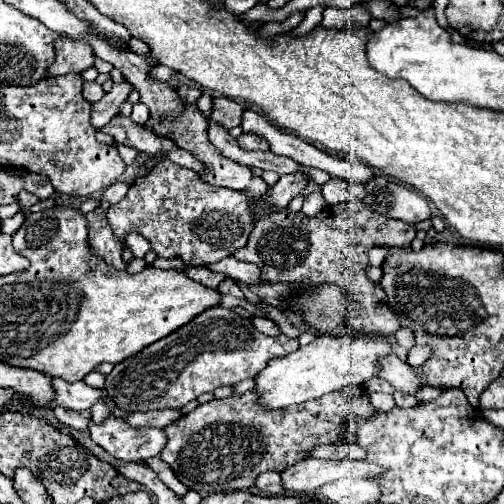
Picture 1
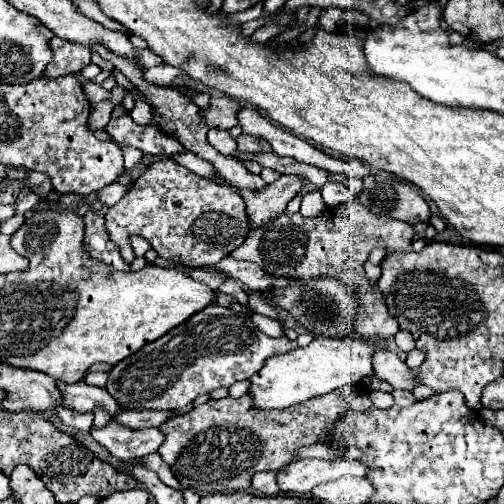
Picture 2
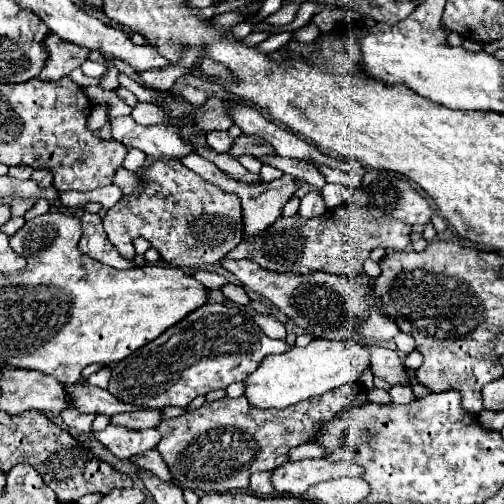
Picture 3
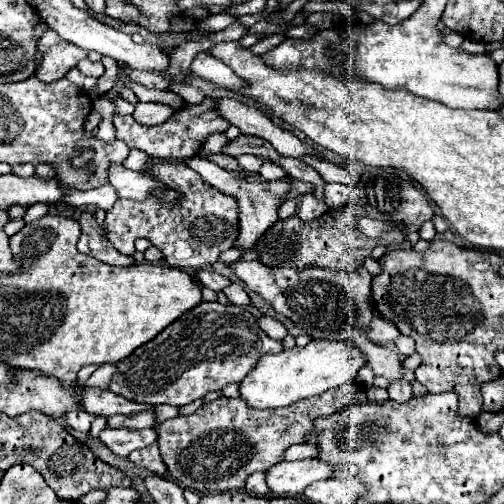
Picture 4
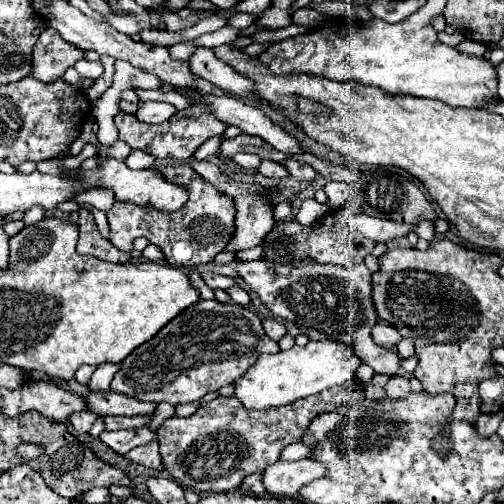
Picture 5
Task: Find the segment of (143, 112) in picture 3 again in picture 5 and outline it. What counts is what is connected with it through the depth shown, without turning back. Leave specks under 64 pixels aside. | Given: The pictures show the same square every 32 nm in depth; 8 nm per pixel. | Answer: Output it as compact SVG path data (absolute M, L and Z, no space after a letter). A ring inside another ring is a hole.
M146 102L146 104L140 104L140 110L136 112L136 116L138 120L148 124L162 124L170 120L174 112L176 112L174 106L168 102Z

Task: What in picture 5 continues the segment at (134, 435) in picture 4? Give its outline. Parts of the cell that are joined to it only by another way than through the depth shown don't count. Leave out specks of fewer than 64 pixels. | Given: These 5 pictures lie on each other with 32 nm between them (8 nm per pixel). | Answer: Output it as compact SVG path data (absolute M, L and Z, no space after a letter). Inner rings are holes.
M148 426L128 428L128 430L116 430L116 432L102 432L102 434L100 434L100 440L102 440L104 444L108 444L116 454L122 454L122 456L124 456L128 450L150 442L152 438L156 438L156 434L150 432Z

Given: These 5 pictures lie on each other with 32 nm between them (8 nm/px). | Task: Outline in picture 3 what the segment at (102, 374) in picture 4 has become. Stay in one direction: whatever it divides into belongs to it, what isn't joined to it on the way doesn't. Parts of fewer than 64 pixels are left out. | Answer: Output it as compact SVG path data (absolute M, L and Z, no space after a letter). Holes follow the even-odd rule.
M104 366L104 368L96 370L96 372L86 380L86 384L90 384L90 386L100 386L100 388L108 388L110 376L112 376L112 366Z

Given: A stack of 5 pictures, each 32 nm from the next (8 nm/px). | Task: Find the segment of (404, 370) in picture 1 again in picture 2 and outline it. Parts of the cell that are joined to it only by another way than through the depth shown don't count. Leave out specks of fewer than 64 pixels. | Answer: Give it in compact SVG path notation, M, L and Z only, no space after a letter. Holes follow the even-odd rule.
M376 350L374 352L374 376L386 380L394 388L412 390L416 386L416 376L412 370L390 350Z

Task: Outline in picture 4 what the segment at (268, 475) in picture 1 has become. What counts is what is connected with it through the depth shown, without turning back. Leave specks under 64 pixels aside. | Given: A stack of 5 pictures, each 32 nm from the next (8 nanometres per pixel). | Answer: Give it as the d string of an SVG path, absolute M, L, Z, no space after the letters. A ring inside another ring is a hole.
M254 472L252 476L248 476L246 486L244 486L244 492L248 492L248 494L252 492L256 496L266 496L270 490L268 490L268 486L264 482L264 472Z

